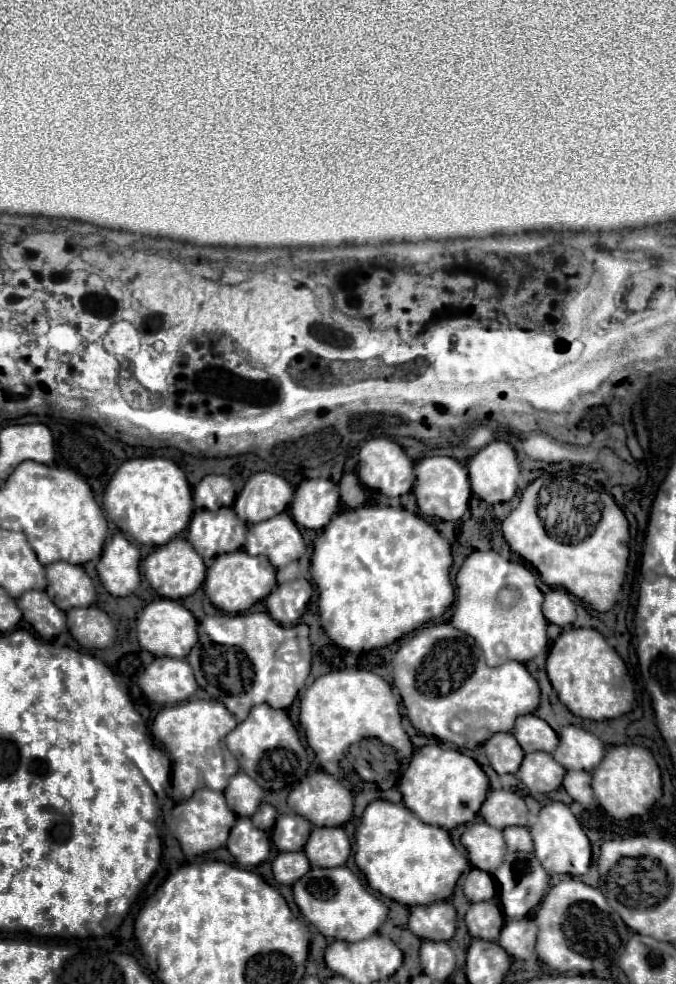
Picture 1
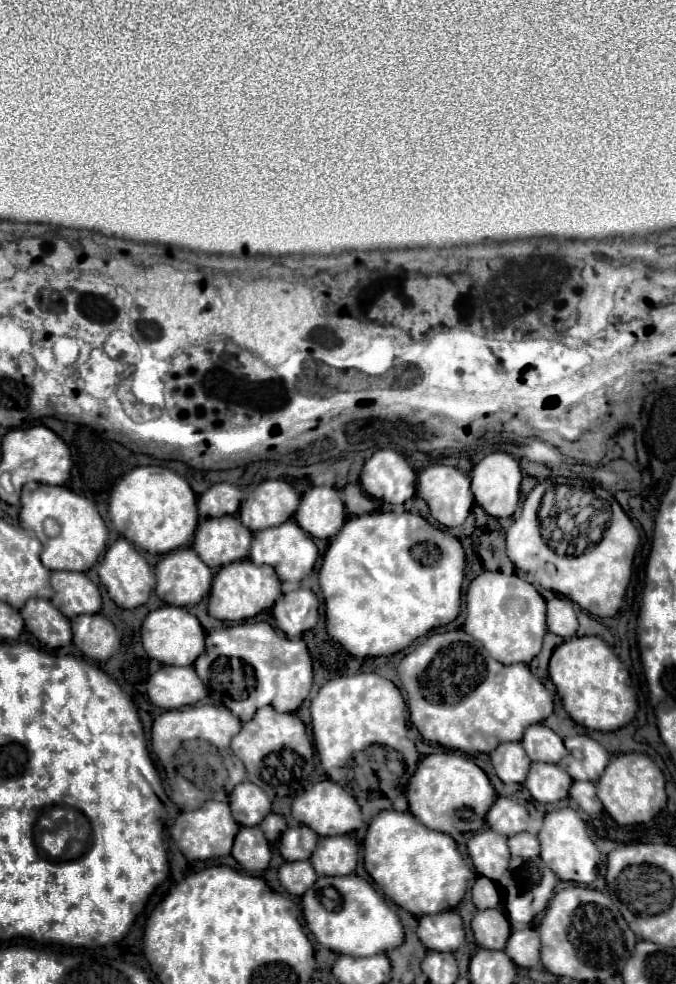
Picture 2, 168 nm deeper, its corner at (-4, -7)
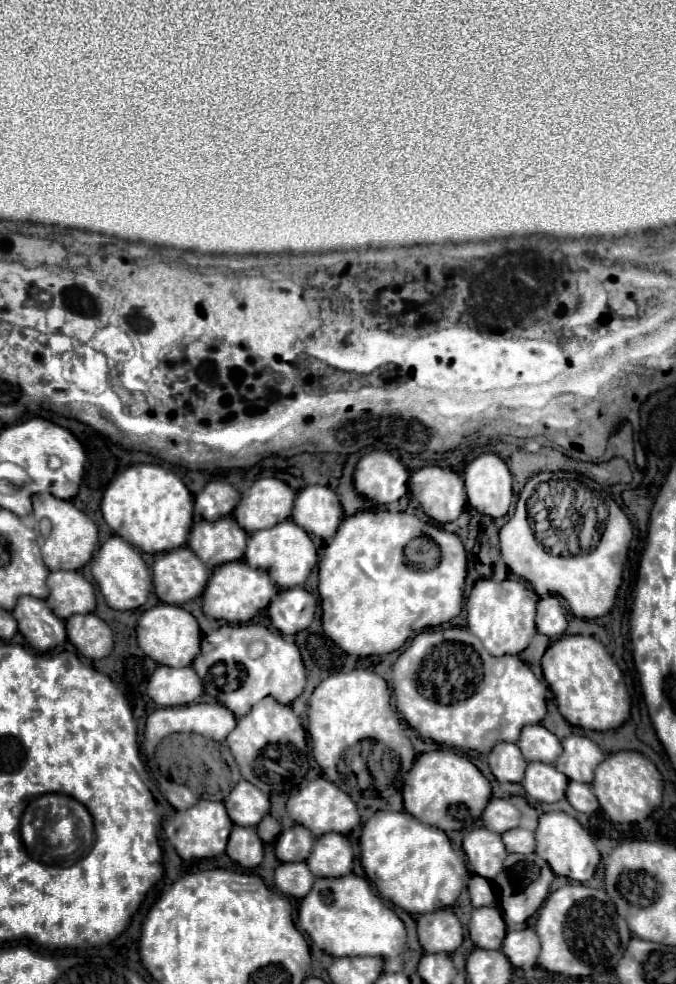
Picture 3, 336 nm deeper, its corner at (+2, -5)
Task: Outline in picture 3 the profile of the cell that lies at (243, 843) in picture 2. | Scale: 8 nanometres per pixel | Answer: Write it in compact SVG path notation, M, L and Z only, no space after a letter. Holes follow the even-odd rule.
M233 827L229 835L227 855L245 869L253 869L263 861L263 843L255 827Z

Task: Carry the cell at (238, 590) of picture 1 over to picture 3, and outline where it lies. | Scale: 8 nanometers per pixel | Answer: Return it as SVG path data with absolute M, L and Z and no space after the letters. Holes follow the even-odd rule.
M231 561L225 565L219 565L203 593L203 613L211 619L223 619L229 623L245 623L249 621L257 611L265 609L275 595L277 587L271 581L269 573L263 569L253 569L245 561Z

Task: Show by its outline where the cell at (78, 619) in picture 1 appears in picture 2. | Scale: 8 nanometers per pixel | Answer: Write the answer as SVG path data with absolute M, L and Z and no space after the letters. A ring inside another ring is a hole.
M101 613L79 615L71 621L73 643L87 659L105 661L119 649L119 635L115 625Z

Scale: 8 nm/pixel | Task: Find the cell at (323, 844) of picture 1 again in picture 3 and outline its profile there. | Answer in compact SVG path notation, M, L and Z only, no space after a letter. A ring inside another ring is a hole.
M325 833L315 841L315 849L307 857L307 865L315 877L349 875L353 867L353 851L349 839L339 833Z

